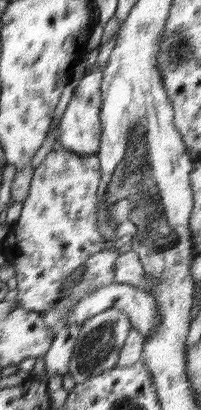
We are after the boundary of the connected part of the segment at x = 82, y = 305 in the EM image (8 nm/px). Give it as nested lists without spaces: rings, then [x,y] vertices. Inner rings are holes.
[[[112,282],[103,286],[102,289],[89,292],[88,295],[72,309],[72,313],[67,317],[65,325],[81,324],[83,321],[102,312],[119,311],[130,318],[131,324],[140,332],[140,335],[149,337],[149,333],[157,328],[157,323],[160,323],[161,320],[160,311],[158,311],[158,307],[156,307],[152,295],[142,289],[137,289],[125,283]]]

